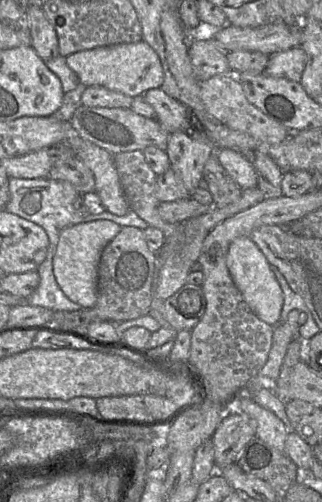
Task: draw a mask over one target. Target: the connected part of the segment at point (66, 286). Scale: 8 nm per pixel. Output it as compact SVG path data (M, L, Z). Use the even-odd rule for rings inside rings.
M95 220L63 229L53 257L53 272L64 294L81 309L92 308L98 298L98 266L102 251L121 231L113 221Z

